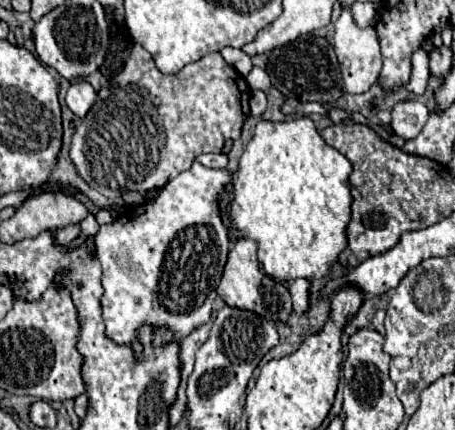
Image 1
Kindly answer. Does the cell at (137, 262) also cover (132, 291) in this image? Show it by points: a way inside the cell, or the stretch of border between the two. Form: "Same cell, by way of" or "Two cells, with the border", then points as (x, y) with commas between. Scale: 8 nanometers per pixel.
Same cell, by way of (135, 277)

